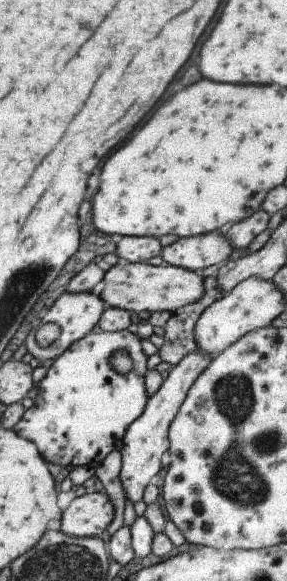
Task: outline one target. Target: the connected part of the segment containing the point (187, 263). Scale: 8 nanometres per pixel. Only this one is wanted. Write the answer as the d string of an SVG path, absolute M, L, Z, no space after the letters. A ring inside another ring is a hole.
M217 231L180 238L169 247L164 247L161 257L168 265L201 273L206 267L227 261L232 253L230 241Z

